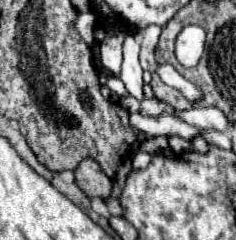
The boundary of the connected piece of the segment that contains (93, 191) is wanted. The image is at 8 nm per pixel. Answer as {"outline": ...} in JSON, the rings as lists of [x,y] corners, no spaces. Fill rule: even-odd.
{"outline":[[[83,159],[79,163],[79,167],[75,169],[75,179],[79,189],[89,197],[101,197],[101,199],[109,199],[111,195],[111,179],[101,171],[99,163],[93,159]]]}

